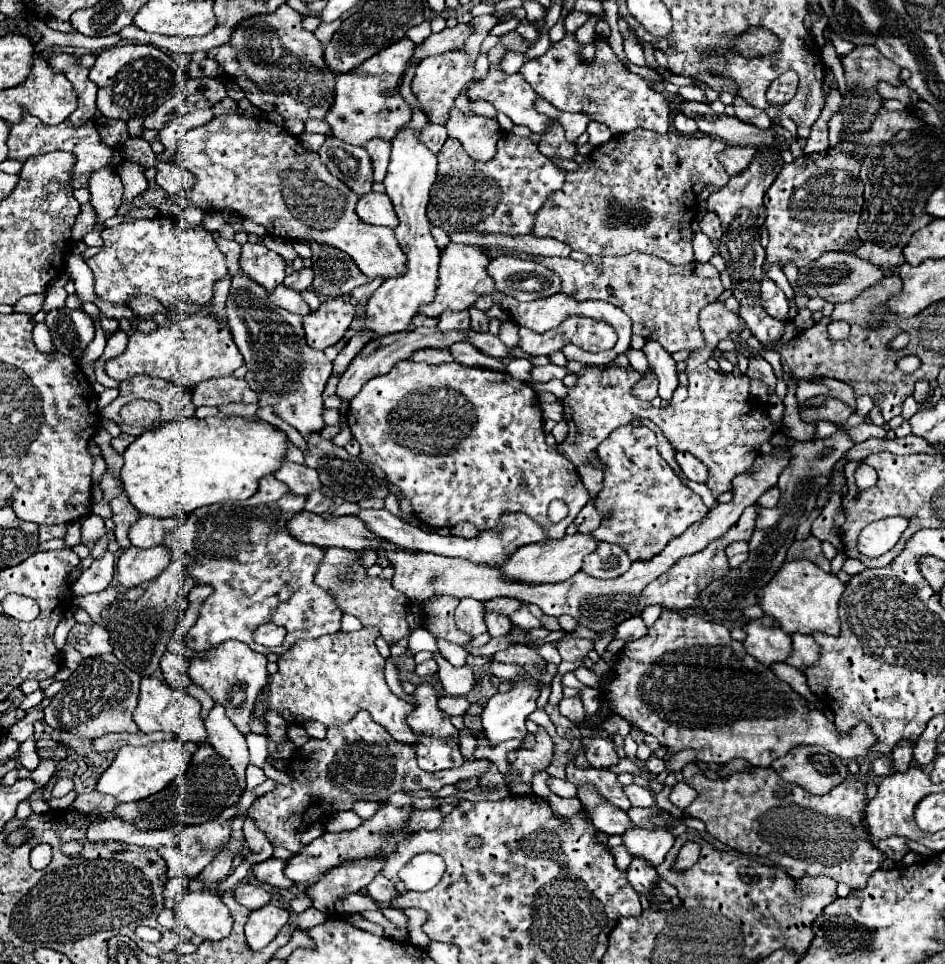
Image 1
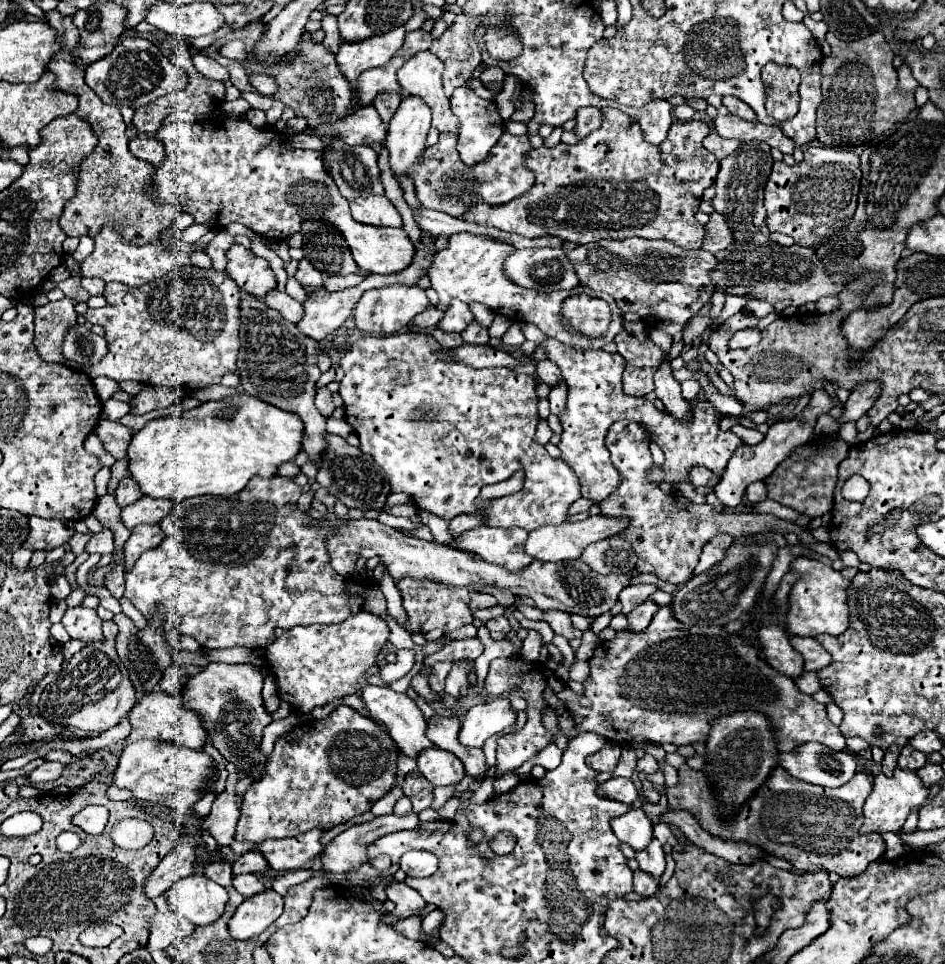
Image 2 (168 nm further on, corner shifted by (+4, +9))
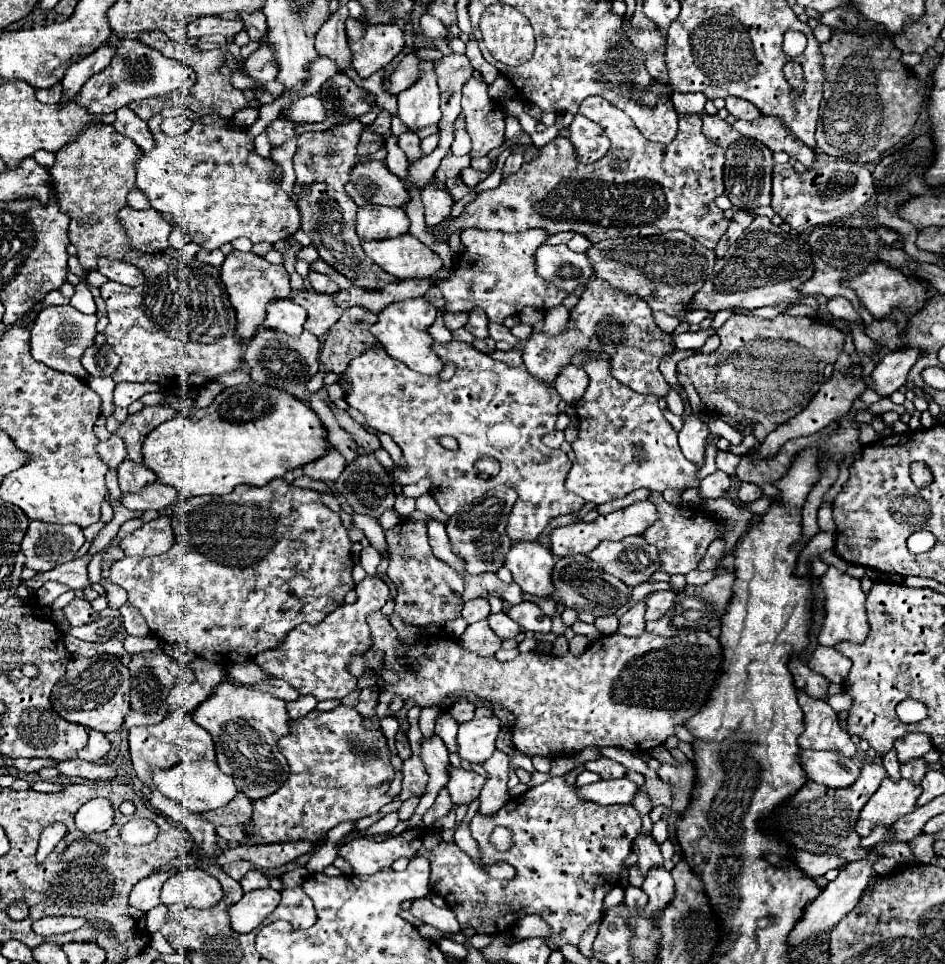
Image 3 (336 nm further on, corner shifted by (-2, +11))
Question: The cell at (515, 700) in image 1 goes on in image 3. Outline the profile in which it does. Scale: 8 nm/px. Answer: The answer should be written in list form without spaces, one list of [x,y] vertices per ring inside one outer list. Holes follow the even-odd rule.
[[[482,717],[468,723],[462,723],[458,729],[456,745],[458,755],[462,761],[482,765],[488,761],[488,757],[494,753],[496,737],[500,731],[500,719],[498,717]]]

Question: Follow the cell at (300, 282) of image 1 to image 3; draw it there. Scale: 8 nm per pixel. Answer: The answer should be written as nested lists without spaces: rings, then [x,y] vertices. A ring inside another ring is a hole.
[[[310,273],[308,275],[310,279],[310,285],[316,293],[326,293],[326,295],[332,295],[332,293],[338,293],[340,287],[334,283],[334,281],[328,281],[328,277],[320,275],[320,273]]]

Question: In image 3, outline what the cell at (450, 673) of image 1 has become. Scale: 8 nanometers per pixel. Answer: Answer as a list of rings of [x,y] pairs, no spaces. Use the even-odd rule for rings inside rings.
[[[458,701],[458,703],[454,703],[450,709],[448,709],[448,713],[454,717],[454,721],[456,723],[464,723],[464,721],[472,721],[474,719],[474,705],[470,703],[470,701]]]

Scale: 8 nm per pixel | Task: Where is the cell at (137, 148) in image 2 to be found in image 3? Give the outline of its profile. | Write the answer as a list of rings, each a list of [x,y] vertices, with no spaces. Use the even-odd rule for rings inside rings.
[[[120,107],[116,111],[114,119],[114,129],[126,137],[130,137],[142,151],[148,151],[154,147],[152,133],[148,131],[148,125],[128,107]]]

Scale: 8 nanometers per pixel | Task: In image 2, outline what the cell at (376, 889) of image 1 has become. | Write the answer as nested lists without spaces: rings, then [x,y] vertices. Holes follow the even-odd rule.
[[[406,883],[386,885],[386,897],[396,903],[396,909],[394,909],[396,917],[410,917],[426,905],[426,901],[418,895],[418,891],[414,891]]]

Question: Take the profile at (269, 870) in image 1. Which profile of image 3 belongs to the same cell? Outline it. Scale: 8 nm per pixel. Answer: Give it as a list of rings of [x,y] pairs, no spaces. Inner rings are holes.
[[[232,861],[232,863],[224,865],[224,873],[228,873],[228,875],[232,873],[232,879],[240,881],[250,867],[252,867],[252,863],[248,863],[248,861]]]

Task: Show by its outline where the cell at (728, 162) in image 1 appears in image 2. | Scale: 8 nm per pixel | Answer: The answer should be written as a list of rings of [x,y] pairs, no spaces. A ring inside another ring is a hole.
[[[712,129],[710,135],[704,139],[704,147],[706,147],[710,153],[714,153],[718,161],[724,159],[726,155],[734,153],[734,151],[738,149],[738,145],[740,145],[740,141],[736,141],[736,139],[722,139],[714,129]]]

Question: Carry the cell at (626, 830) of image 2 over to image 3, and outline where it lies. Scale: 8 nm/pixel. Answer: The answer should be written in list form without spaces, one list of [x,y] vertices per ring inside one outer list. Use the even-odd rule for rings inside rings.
[[[638,835],[632,843],[632,851],[638,855],[638,871],[642,877],[648,875],[648,869],[654,869],[656,865],[662,865],[662,853],[660,847],[656,845],[656,841],[652,839],[652,835]]]

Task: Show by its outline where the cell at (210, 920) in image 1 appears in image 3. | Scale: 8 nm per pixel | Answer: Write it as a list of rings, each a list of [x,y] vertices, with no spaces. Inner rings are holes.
[[[184,869],[174,873],[160,891],[160,899],[164,905],[184,903],[188,907],[210,909],[220,903],[222,887],[216,877],[202,869]]]

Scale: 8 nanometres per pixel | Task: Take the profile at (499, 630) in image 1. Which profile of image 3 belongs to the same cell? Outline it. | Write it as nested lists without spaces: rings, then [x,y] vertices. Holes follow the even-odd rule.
[[[492,613],[488,617],[488,623],[500,639],[514,639],[520,633],[520,627],[506,613]]]

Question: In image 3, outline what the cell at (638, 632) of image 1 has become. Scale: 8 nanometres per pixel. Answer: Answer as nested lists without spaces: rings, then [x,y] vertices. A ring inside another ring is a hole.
[[[658,591],[646,597],[646,621],[654,621],[664,617],[664,613],[672,607],[676,593],[674,591]]]

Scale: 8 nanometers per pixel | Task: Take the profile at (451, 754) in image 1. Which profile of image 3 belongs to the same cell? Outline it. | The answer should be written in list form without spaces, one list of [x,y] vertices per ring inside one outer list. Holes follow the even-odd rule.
[[[452,767],[448,791],[450,791],[454,805],[468,805],[474,799],[478,799],[480,789],[484,787],[484,781],[478,781],[478,777],[482,777],[482,775],[474,773],[474,771]]]

